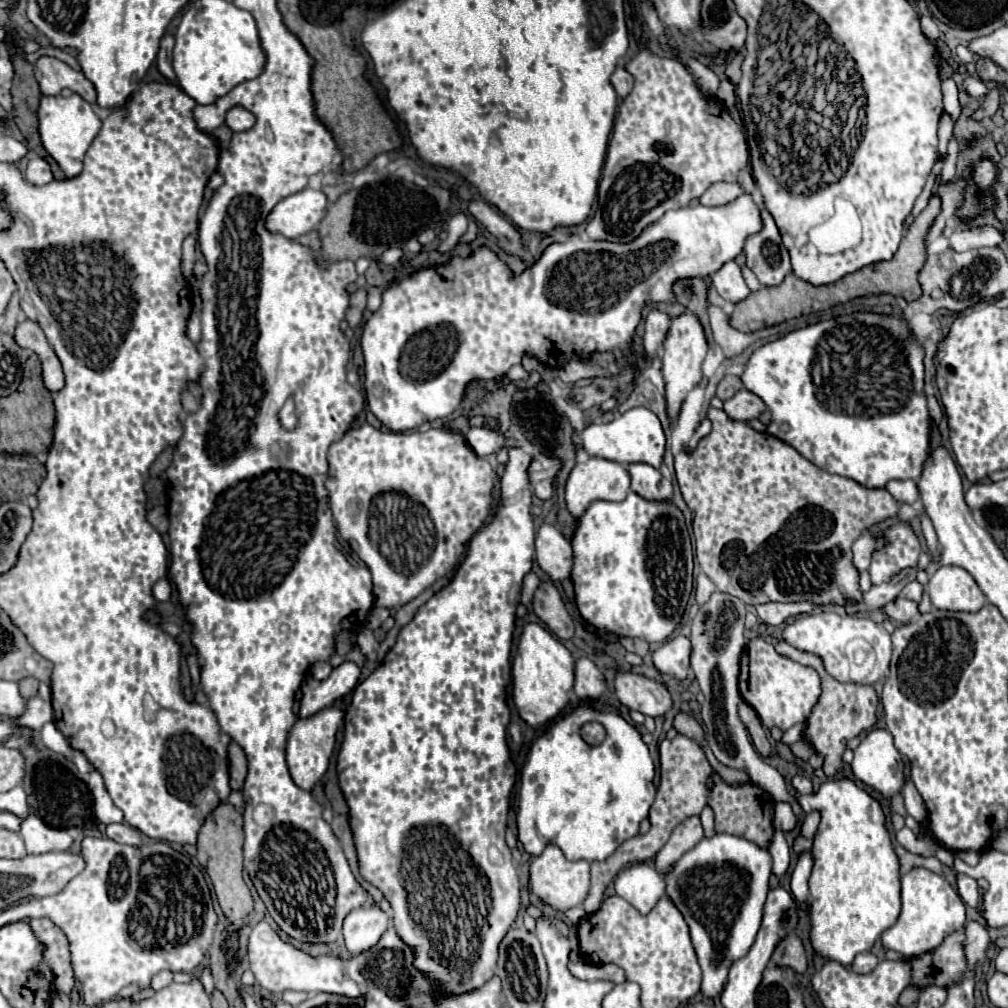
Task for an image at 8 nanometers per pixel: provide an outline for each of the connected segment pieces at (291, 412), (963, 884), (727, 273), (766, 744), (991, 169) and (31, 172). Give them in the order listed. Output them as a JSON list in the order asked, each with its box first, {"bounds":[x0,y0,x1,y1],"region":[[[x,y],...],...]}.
[{"bounds":[278,397,298,431],"region":[[[290,397],[284,407],[278,411],[278,419],[280,419],[280,425],[286,429],[286,431],[292,431],[296,429],[298,425],[298,417],[296,417],[296,407],[294,407],[294,399]]]},{"bounds":[958,875,980,909],"region":[[[958,875],[958,893],[966,905],[970,905],[974,909],[980,907],[980,891],[978,891],[976,879],[972,879],[968,875]]]},{"bounds":[710,261,750,303],"region":[[[728,261],[720,271],[716,271],[710,277],[710,283],[714,285],[714,289],[718,291],[720,297],[724,297],[726,301],[732,303],[740,303],[750,295],[750,289],[746,287],[740,267],[734,261]]]},{"bounds":[740,701,772,755],"region":[[[744,701],[740,703],[740,719],[748,727],[756,751],[760,751],[760,755],[770,755],[772,753],[772,745],[770,745],[770,741],[768,741],[768,737],[766,737],[766,733],[762,729],[762,723],[756,717],[756,713],[752,711],[752,707],[748,707],[748,703],[744,703]]]},{"bounds":[974,159,998,189],"region":[[[984,159],[984,161],[980,161],[980,163],[974,167],[974,181],[976,181],[982,189],[986,189],[986,187],[990,187],[990,185],[994,183],[996,171],[998,171],[996,165]]]},{"bounds":[26,157,54,185],"region":[[[42,157],[30,159],[28,169],[26,169],[26,179],[28,179],[32,185],[46,185],[46,183],[54,181],[52,171],[50,171],[50,165],[48,165]]]}]

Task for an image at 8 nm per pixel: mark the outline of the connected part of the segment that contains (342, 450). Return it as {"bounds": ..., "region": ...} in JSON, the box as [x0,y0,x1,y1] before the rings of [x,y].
{"bounds":[324,421,496,609],"region":[[[426,421],[410,431],[378,431],[366,423],[332,443],[328,463],[330,471],[324,485],[330,495],[336,527],[352,551],[368,565],[374,581],[374,603],[386,609],[406,605],[438,577],[452,571],[460,563],[468,539],[490,513],[496,473],[486,459],[474,453],[462,433],[448,427],[430,428]]]}

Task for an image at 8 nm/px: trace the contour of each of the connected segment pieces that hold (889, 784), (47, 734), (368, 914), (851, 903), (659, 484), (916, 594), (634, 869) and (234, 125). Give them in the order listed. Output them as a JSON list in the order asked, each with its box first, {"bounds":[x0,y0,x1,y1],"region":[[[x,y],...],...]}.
[{"bounds":[852,729,902,797],"region":[[[872,729],[854,749],[852,773],[864,785],[892,797],[902,789],[902,755],[886,729]]]},{"bounds":[40,725,74,759],"region":[[[44,725],[42,731],[40,731],[40,735],[42,735],[44,745],[52,747],[56,753],[60,753],[60,755],[66,757],[66,759],[72,759],[72,753],[74,753],[74,751],[72,751],[70,743],[64,739],[64,735],[62,735],[54,725]]]},{"bounds":[344,905,388,955],"region":[[[374,905],[352,909],[344,919],[344,941],[352,955],[374,947],[388,927],[388,915]]]},{"bounds":[796,779,900,967],"region":[[[850,779],[826,781],[812,795],[796,793],[796,801],[804,813],[814,809],[822,813],[812,851],[810,941],[820,957],[850,967],[854,957],[870,951],[876,939],[894,925],[900,915],[898,859],[890,845],[888,829],[884,827],[884,813],[880,803]]]},{"bounds":[628,463,672,501],"region":[[[632,463],[628,465],[628,473],[632,479],[632,491],[636,491],[640,497],[654,501],[672,497],[672,483],[652,465]]]},{"bounds":[900,581,922,601],"region":[[[912,581],[912,583],[908,583],[902,591],[900,591],[900,597],[904,597],[904,599],[912,599],[912,601],[920,601],[920,597],[922,597],[922,585],[918,583],[918,581]]]},{"bounds":[614,863,664,915],"region":[[[638,863],[618,873],[614,889],[618,897],[626,899],[642,915],[648,915],[664,895],[664,879],[650,865]]]},{"bounds":[226,107,256,131],"region":[[[232,107],[226,115],[226,125],[232,131],[248,131],[256,125],[256,117],[250,111],[244,111],[244,107]]]}]

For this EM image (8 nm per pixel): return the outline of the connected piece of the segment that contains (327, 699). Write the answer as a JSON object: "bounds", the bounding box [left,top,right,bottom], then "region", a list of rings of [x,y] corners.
{"bounds":[300,663,360,719],"region":[[[342,663],[332,671],[326,681],[306,679],[302,685],[302,701],[300,701],[300,719],[308,719],[322,709],[334,705],[334,701],[342,699],[344,695],[352,693],[358,685],[360,669],[354,663]]]}

